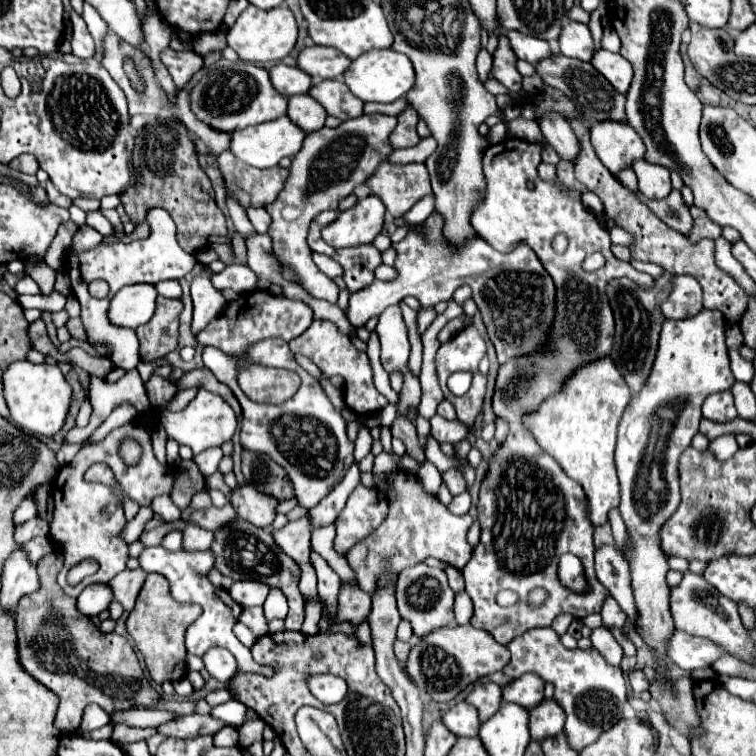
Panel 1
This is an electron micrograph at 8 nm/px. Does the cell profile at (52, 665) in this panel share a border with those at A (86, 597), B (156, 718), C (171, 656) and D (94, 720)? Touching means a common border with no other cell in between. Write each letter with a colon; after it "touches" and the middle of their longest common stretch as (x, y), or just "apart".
A: touches (81, 612)
B: touches (134, 707)
C: touches (131, 642)
D: touches (87, 706)

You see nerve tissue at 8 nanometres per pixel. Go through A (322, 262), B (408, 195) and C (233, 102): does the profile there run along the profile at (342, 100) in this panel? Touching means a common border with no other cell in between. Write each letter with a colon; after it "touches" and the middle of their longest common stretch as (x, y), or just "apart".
A: apart
B: apart
C: apart

